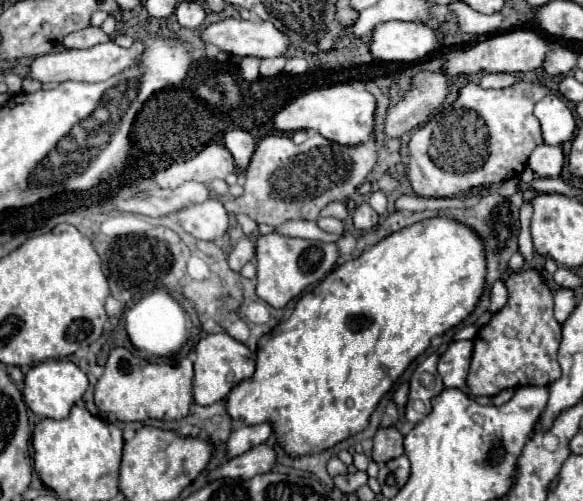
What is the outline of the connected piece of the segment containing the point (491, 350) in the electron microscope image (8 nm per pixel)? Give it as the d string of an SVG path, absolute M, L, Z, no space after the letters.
M534 270L512 272L504 280L508 288L508 302L498 310L474 338L474 352L468 372L466 388L476 396L496 396L506 388L516 386L550 386L560 378L560 364L556 360L562 326L554 318L554 298L546 278Z

